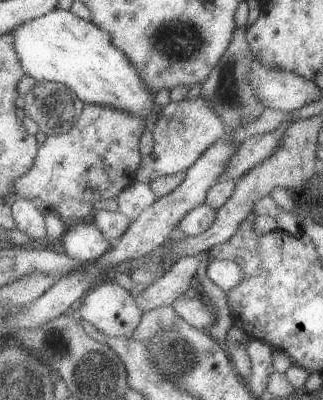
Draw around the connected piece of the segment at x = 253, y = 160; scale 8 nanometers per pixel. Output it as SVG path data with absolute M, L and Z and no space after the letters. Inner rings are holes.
M282 123L274 132L268 134L252 135L244 139L244 141L232 151L232 154L226 161L223 174L218 178L217 183L221 179L230 178L237 179L241 177L247 170L250 170L256 163L270 156L271 152L277 147L278 139L281 137L283 130L290 123Z

